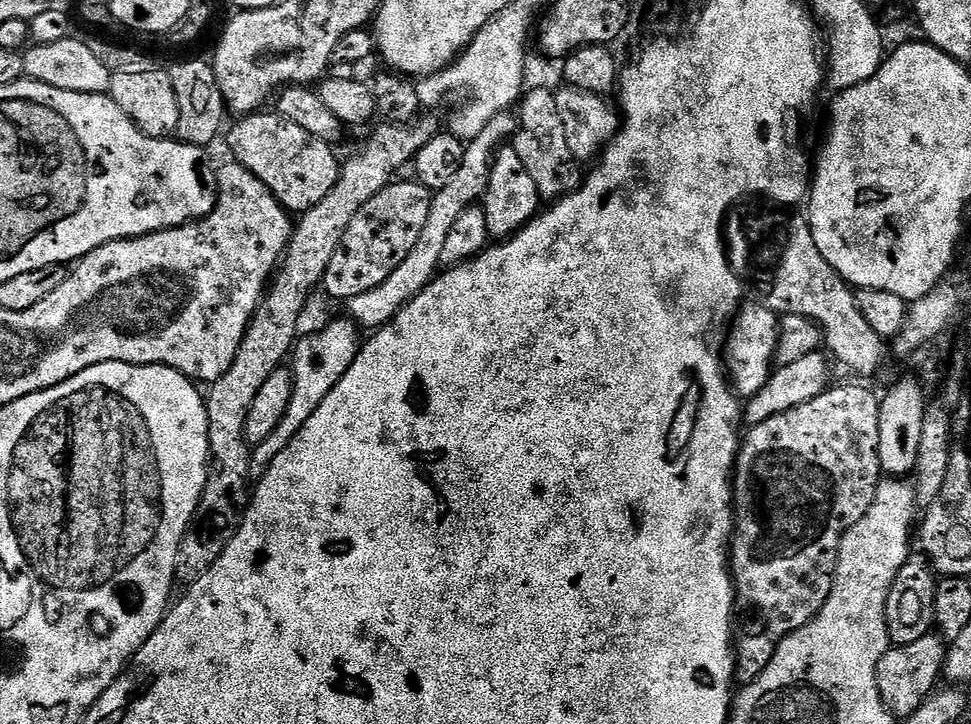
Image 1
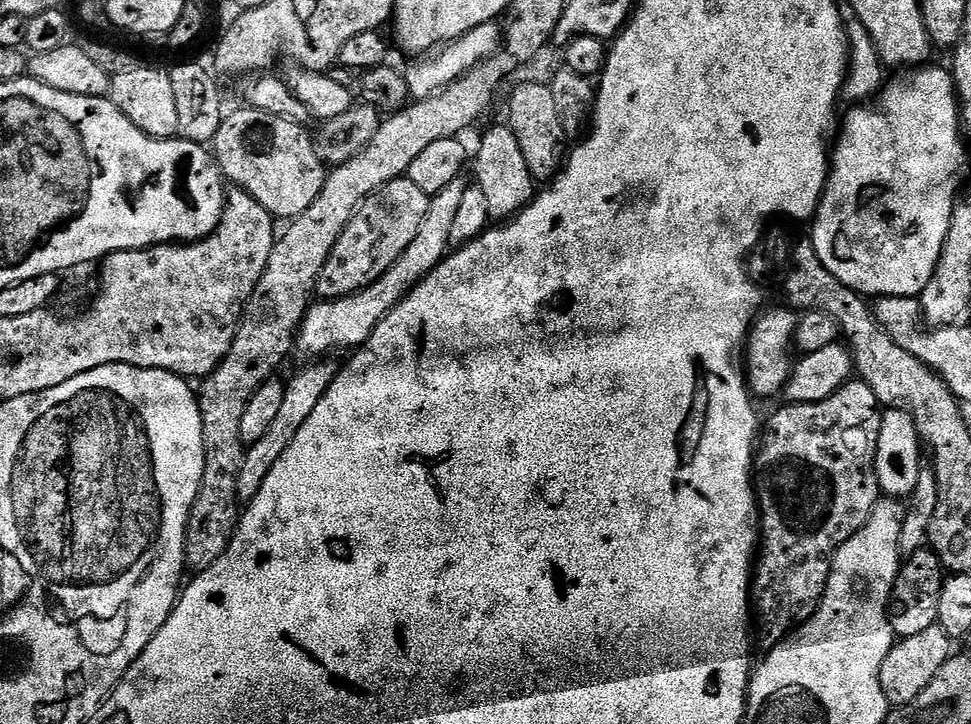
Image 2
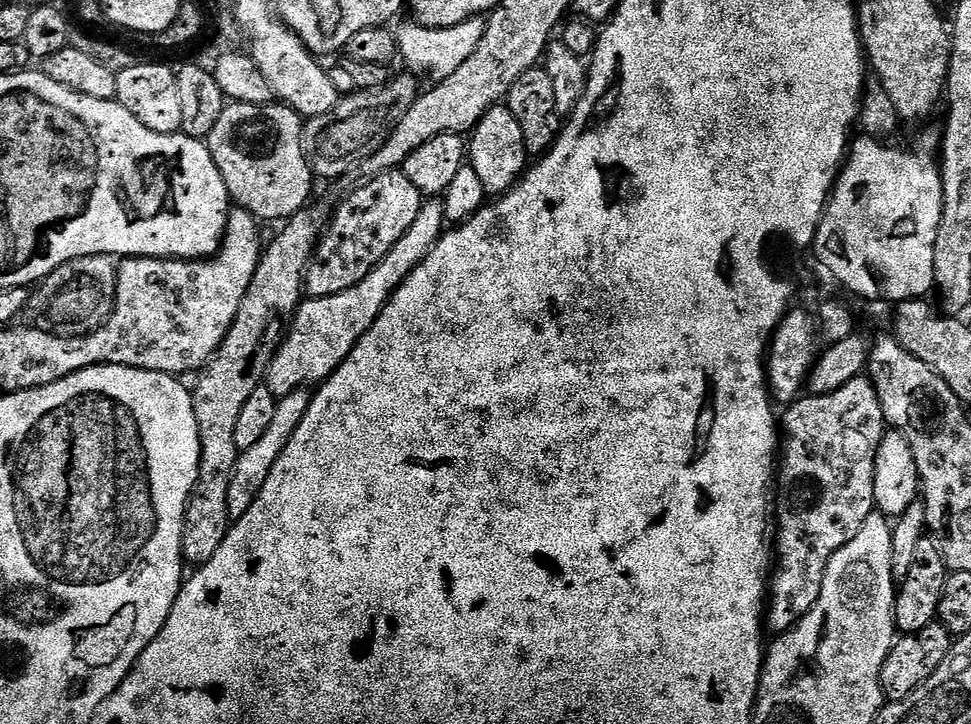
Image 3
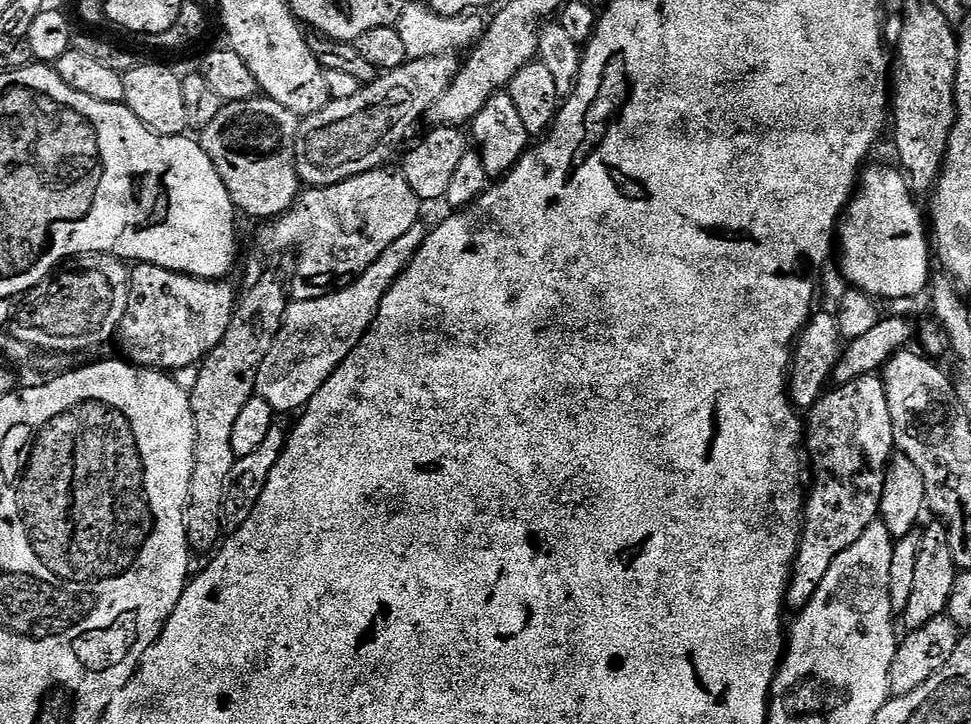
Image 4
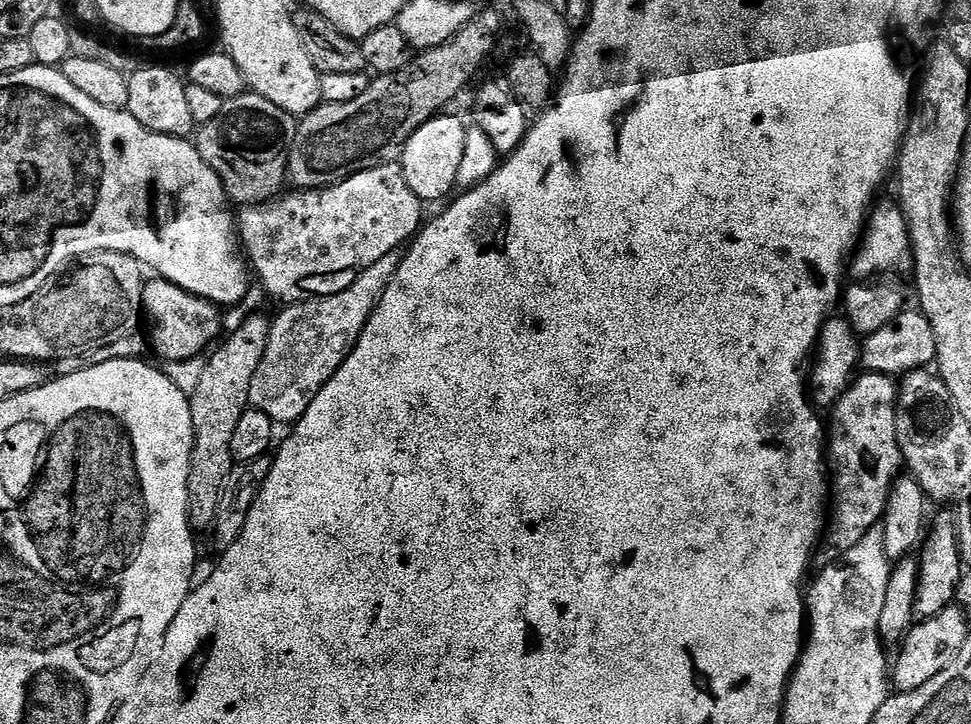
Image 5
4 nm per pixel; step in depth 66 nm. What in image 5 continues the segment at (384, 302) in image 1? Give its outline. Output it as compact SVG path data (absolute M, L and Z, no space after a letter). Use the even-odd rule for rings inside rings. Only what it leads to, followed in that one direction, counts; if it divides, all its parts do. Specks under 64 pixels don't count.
M399 251L386 254L386 258L374 262L370 270L362 270L360 277L346 290L333 296L317 296L299 304L289 304L277 320L271 321L266 354L262 354L254 382L250 382L248 402L255 411L266 414L276 426L295 425L302 414L306 414L318 390L330 382L358 342L372 311L398 270L400 257Z

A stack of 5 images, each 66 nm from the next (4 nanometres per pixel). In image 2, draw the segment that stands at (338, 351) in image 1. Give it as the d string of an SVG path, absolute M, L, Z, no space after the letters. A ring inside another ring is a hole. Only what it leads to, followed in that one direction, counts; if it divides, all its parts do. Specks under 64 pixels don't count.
M328 362L305 363L308 365L292 381L289 379L285 383L282 406L278 415L274 417L270 430L266 430L266 434L262 434L262 438L258 438L258 442L247 445L244 460L240 463L238 478L238 494L241 501L253 500L258 494L258 490L262 490L262 482L266 482L266 474L270 474L270 470L274 470L274 462L278 462L278 458L282 458L282 454L286 454L286 446L290 446L290 442L294 442L294 437L298 435L298 430L302 430L306 418L310 418L310 414L314 414L314 406L318 406L318 402L334 382L338 371L337 365L324 363Z

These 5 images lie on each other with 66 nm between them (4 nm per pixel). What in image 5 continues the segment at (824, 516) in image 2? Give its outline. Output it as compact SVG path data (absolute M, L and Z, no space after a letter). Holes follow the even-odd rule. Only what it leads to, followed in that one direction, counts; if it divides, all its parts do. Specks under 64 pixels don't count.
M877 372L857 375L836 403L831 405L832 424L827 425L826 464L830 469L830 515L826 520L828 548L835 554L852 549L872 528L883 521L888 495L902 472L902 457L896 433L896 393L898 384L893 377Z

